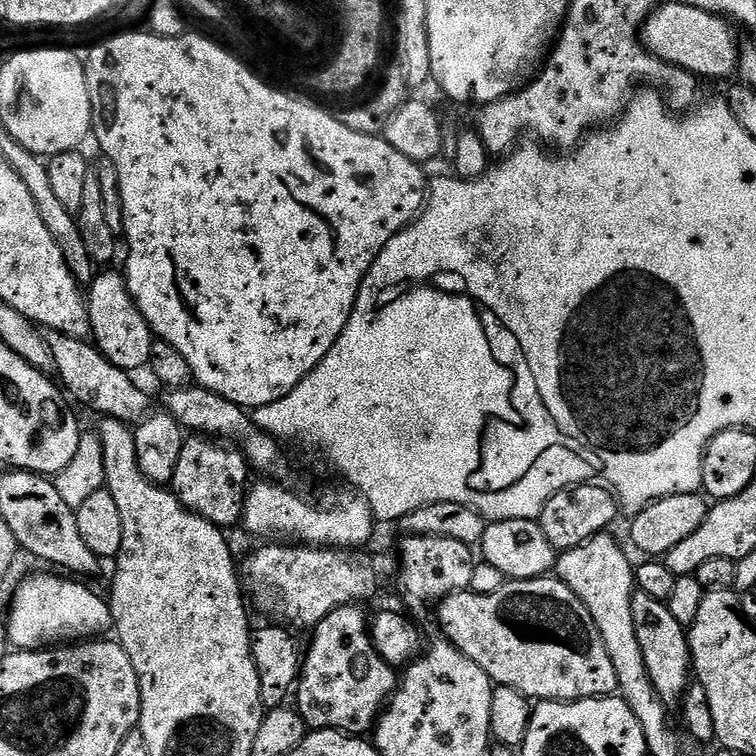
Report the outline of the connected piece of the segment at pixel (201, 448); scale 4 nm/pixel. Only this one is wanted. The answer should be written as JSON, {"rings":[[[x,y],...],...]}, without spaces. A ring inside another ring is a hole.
{"rings":[[[196,434],[184,441],[170,490],[182,502],[182,506],[212,524],[217,524],[220,529],[229,530],[243,521],[244,498],[250,487],[248,476],[250,477],[248,459],[239,447]]]}

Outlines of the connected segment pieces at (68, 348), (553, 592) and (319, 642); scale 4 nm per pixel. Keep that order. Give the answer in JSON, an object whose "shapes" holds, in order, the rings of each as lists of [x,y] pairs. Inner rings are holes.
{"shapes":[[[[48,332],[46,339],[50,354],[54,354],[55,375],[63,391],[73,401],[76,399],[82,407],[97,412],[97,417],[117,420],[129,426],[139,425],[149,415],[147,394],[132,381],[135,379],[129,373],[110,363],[96,349],[95,343],[70,338],[68,334],[61,332]]],[[[555,575],[539,576],[533,580],[508,580],[498,594],[478,594],[471,590],[455,592],[439,601],[436,620],[443,639],[466,654],[492,680],[493,685],[513,688],[533,702],[545,700],[594,700],[613,695],[618,689],[614,662],[606,654],[606,642],[590,618],[590,610],[582,606],[578,594],[570,590]]],[[[355,604],[342,606],[311,633],[312,645],[306,648],[294,693],[294,707],[309,729],[329,728],[363,737],[373,731],[382,709],[398,687],[397,669],[386,663],[372,645],[370,616],[364,610]]]]}

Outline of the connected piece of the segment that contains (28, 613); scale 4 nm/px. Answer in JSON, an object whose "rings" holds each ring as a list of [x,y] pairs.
{"rings":[[[63,575],[60,576],[32,576],[29,580],[24,580],[20,584],[20,589],[16,592],[16,601],[12,604],[12,616],[10,615],[9,621],[9,628],[8,628],[8,643],[11,645],[13,649],[16,650],[40,650],[43,649],[45,646],[56,646],[59,645],[61,642],[84,642],[87,641],[89,638],[100,638],[105,635],[104,632],[113,627],[112,623],[112,610],[107,599],[104,600],[100,596],[95,596],[94,593],[91,592],[90,589],[87,588],[87,583],[84,582],[77,582],[75,579],[72,578],[65,578]]]}

